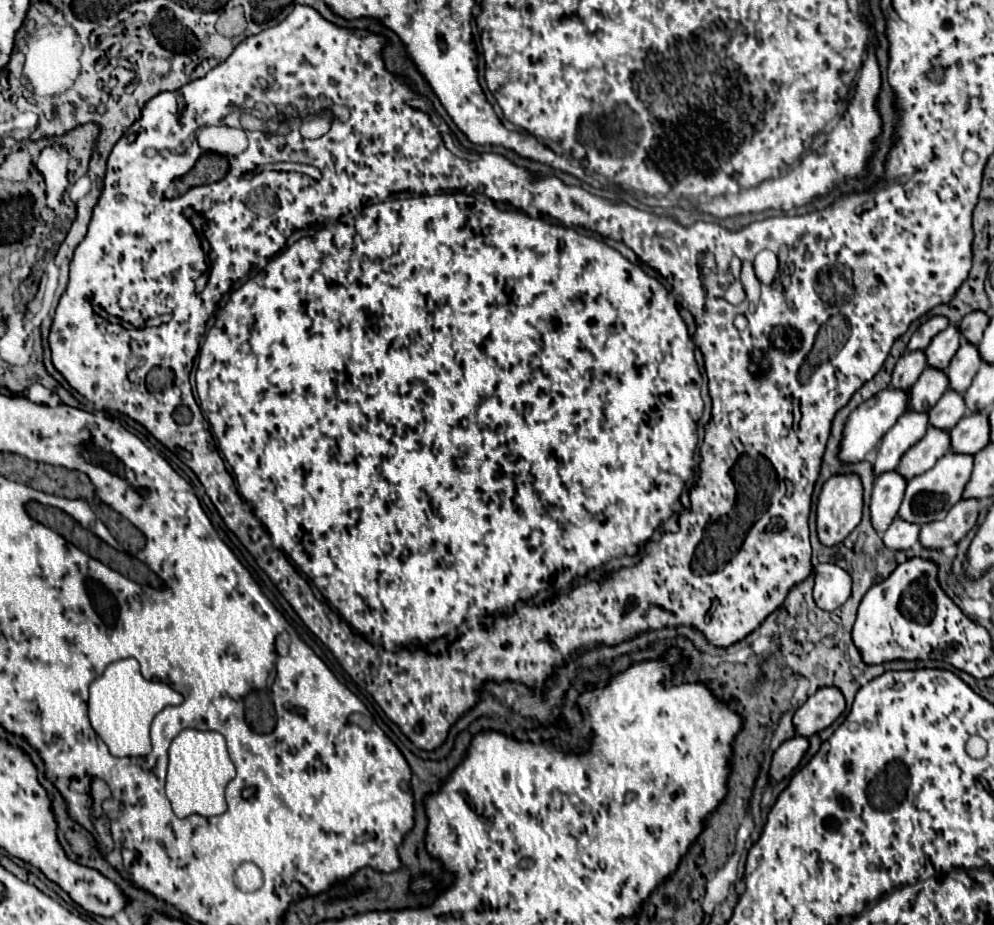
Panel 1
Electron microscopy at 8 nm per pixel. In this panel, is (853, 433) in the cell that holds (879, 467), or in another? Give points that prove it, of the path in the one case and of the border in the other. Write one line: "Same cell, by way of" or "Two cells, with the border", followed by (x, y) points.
Two cells, with the border (873, 454), (878, 449), (879, 443), (881, 443), (881, 439), (886, 435), (886, 432), (890, 431), (890, 428), (894, 427), (895, 423)

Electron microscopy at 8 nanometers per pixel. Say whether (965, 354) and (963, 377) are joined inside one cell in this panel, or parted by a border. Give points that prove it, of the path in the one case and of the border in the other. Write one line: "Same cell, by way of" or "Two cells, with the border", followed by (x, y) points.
Same cell, by way of (960, 368)

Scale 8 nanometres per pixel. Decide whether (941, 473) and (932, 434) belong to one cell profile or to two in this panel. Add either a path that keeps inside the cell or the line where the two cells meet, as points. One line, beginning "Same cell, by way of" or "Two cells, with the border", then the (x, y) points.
Two cells, with the border (907, 481), (933, 468), (946, 452), (951, 451)

